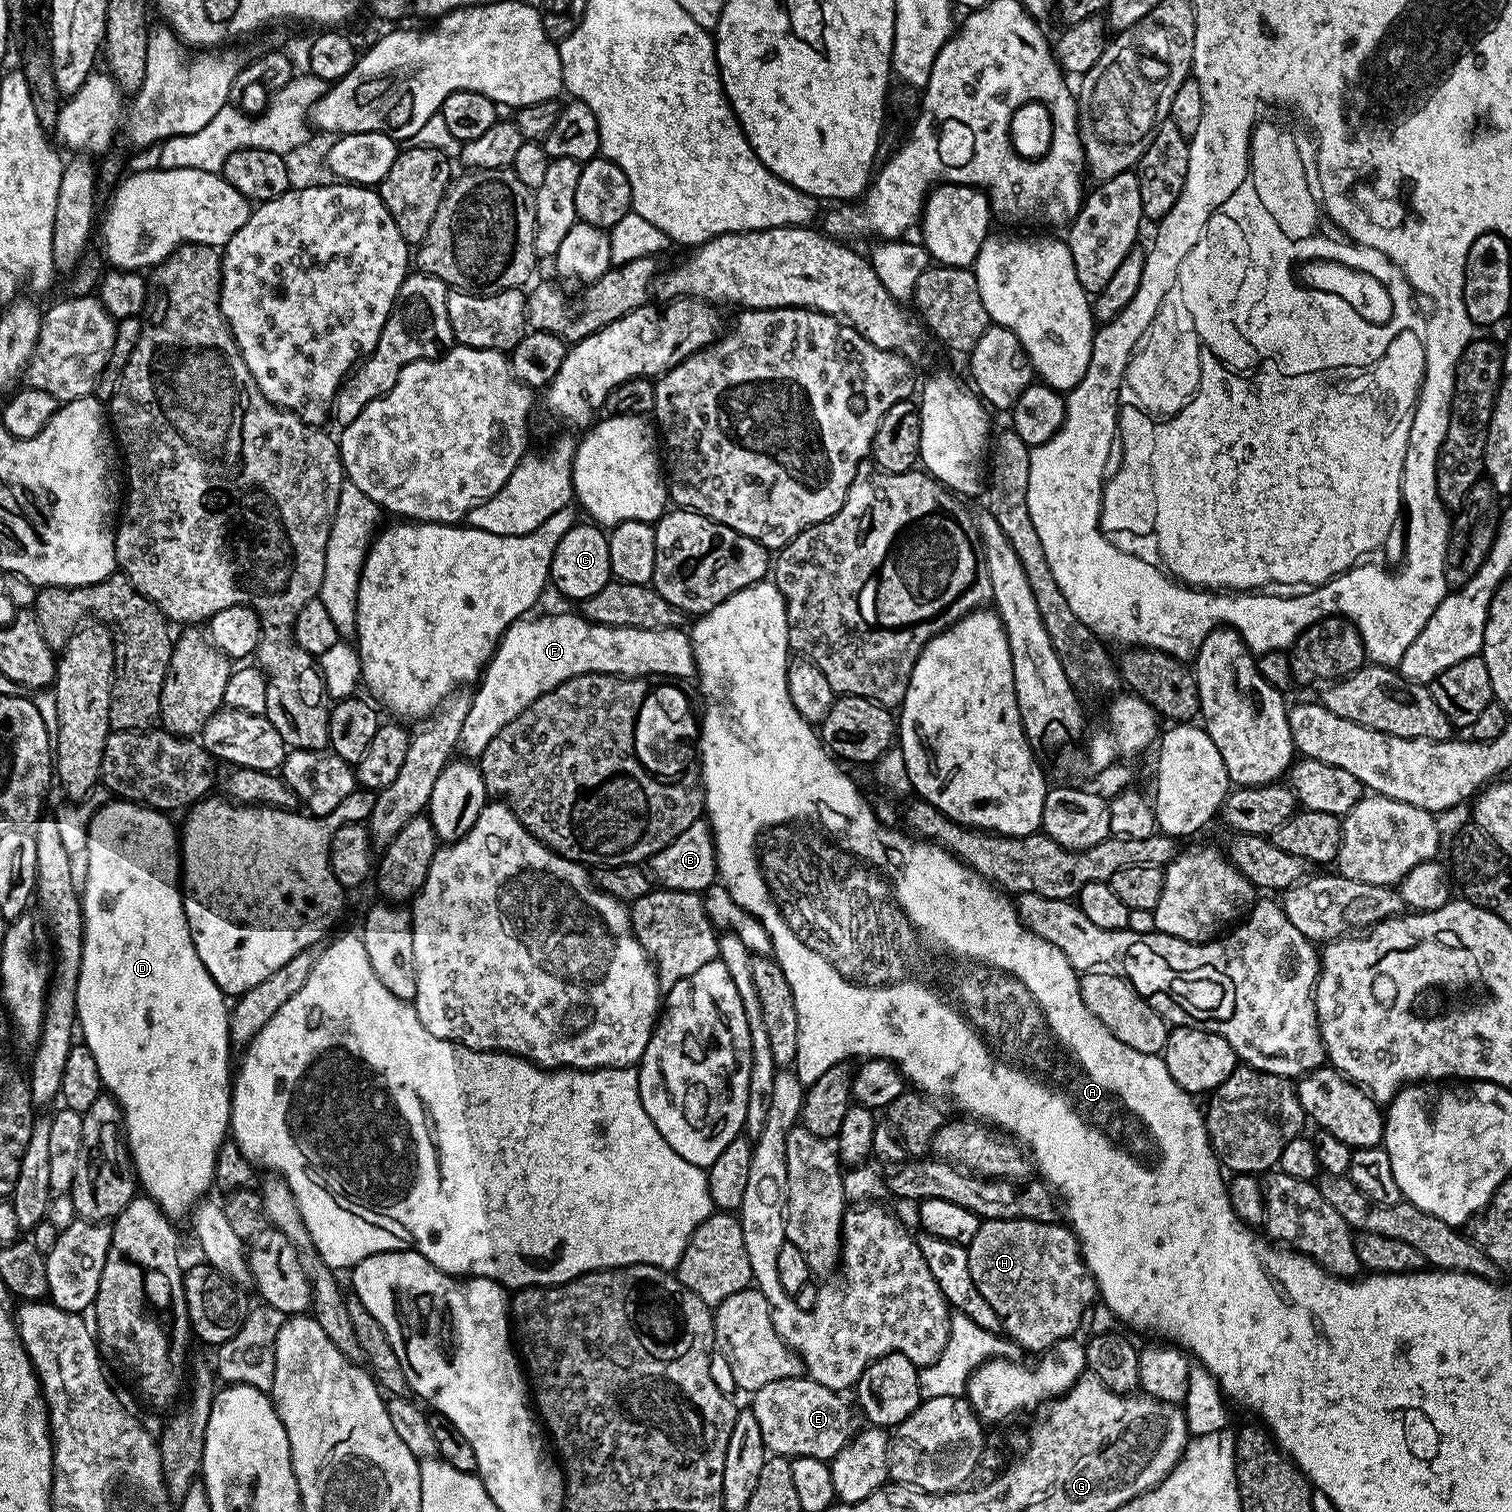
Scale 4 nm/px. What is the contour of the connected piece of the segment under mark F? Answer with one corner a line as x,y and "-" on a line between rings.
575,611
572,612
560,612
557,616
540,616
537,620
528,620
532,618
518,619
500,637
496,651
492,653
491,660
484,667
482,675
479,677
478,685
480,684
480,689
475,689
472,692
470,714
466,714
466,722
462,722
462,734
460,735
458,748
465,757
478,758
486,750
486,746
490,746
490,738
494,738
494,734
498,734
498,730
502,730
502,726
514,722
514,718
518,718
518,714
522,714
522,710
526,710
526,706
530,706
530,702
542,698
542,694
554,690
554,686
558,686
575,676
597,672
598,674
610,674
611,676
670,676
685,682
691,681
696,676
696,659
694,658
694,650
692,649
692,637
683,627
642,630
641,628
627,628
626,626
606,626
605,624
595,624
592,620
585,620
583,616
577,614

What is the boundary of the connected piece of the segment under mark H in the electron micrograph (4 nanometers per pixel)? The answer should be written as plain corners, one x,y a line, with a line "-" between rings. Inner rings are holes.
985,1220
966,1247
974,1286
994,1306
1003,1335
1013,1344
1025,1353
1043,1354
1058,1341
1077,1335
1098,1293
1071,1228
1060,1222

